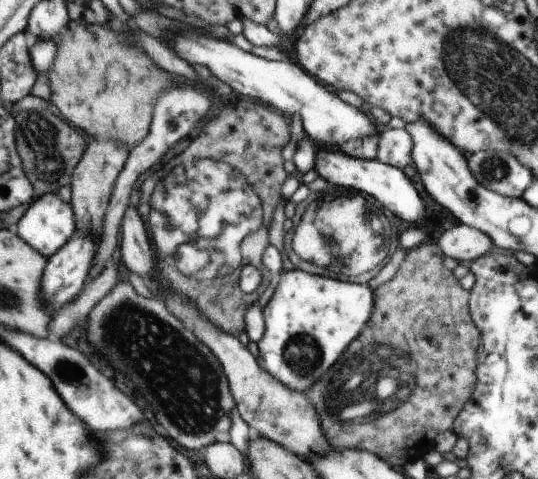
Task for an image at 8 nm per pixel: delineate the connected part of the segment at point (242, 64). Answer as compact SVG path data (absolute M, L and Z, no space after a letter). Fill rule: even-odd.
M193 32L174 34L173 41L166 45L189 65L207 67L216 79L228 85L239 97L261 101L287 116L297 115L301 120L304 137L315 146L340 147L355 139L377 137L368 115L345 105L331 91L315 83L313 77L303 73L295 63L289 63L289 60L267 60L250 52L245 53L225 40L207 38Z

